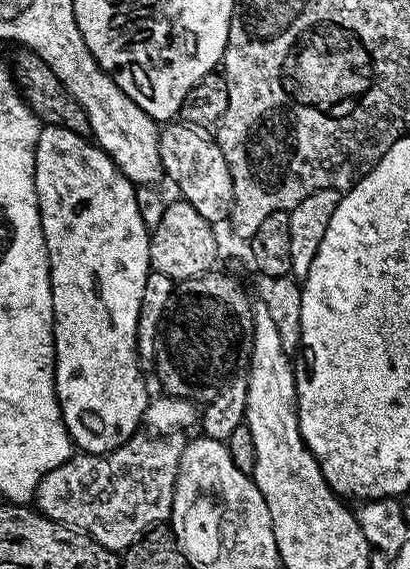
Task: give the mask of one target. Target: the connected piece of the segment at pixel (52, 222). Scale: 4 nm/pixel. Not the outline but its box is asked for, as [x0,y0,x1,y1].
[35,126,151,455]

